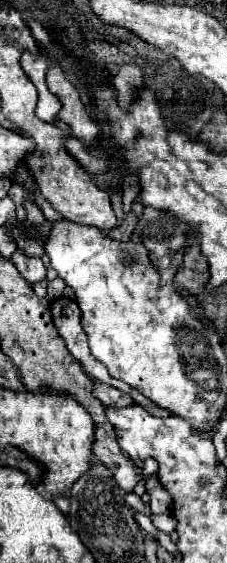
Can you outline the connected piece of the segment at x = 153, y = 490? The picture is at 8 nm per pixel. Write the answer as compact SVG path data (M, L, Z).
M141 476L147 482L147 494L151 496L151 512L153 514L169 514L171 512L171 498L169 494L159 486L157 476Z

